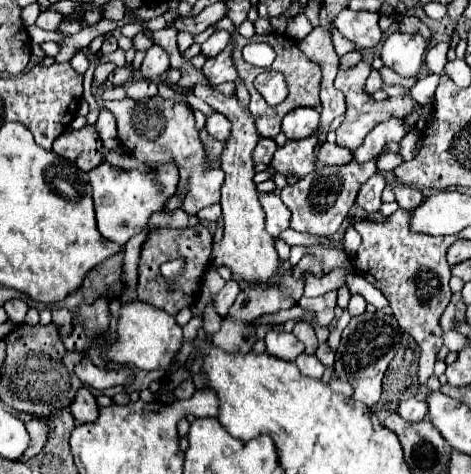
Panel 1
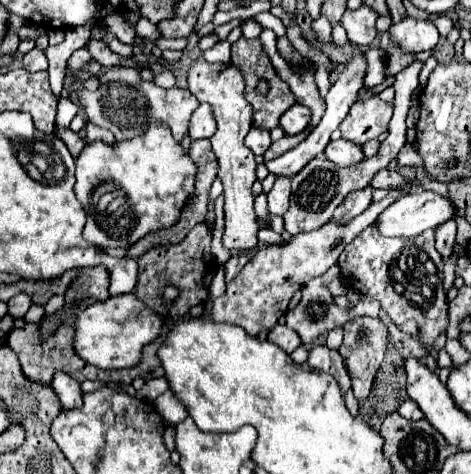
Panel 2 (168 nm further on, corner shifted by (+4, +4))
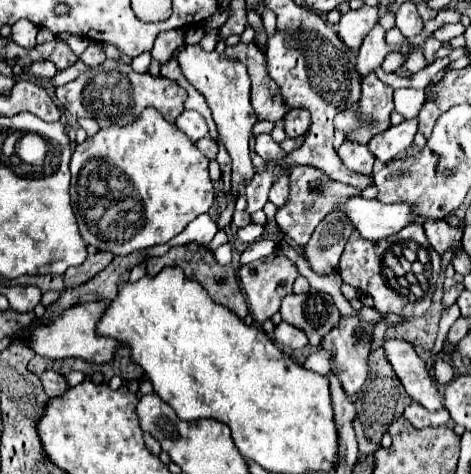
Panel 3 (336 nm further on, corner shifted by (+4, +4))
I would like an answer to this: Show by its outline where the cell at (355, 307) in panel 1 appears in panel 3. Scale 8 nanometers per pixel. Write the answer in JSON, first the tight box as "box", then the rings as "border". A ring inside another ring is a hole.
{"box":[303,350,331,376],"border":[[[317,350],[315,354],[311,354],[311,356],[305,360],[303,366],[305,366],[307,370],[315,372],[315,374],[327,376],[329,370],[331,370],[331,366],[329,366],[329,352],[325,352],[325,350]]]}

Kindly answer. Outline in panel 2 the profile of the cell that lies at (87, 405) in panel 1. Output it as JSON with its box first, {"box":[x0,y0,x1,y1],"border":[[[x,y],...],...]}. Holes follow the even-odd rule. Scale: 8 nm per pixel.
{"box":[53,372,83,410],"border":[[[57,372],[57,376],[53,376],[53,390],[57,392],[61,406],[65,410],[83,406],[83,392],[79,388],[79,382],[75,378],[71,378],[69,374]]]}

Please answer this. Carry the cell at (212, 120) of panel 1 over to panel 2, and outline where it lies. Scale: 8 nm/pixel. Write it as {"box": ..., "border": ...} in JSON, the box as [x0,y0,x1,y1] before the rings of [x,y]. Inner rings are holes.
{"box":[189,104,215,140],"border":[[[199,104],[199,108],[191,116],[189,124],[189,136],[193,140],[197,138],[211,138],[215,132],[215,120],[213,120],[213,110],[209,104]]]}

